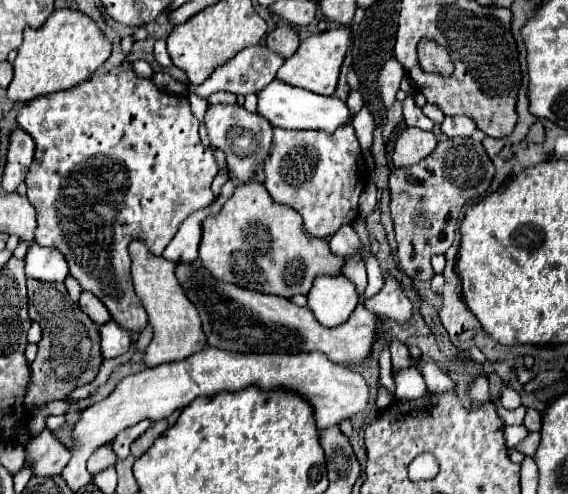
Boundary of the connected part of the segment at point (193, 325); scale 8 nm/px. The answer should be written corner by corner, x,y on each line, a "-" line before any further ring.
133,240
129,246
131,260
133,260
133,286
137,296
141,298
147,314
149,324
153,326
153,340
143,352
143,364
145,366
159,366
175,360
183,360
207,346
205,334
201,330
201,318
195,306
187,300
183,294
183,288
179,286
175,278
175,262
169,262
165,258
153,256
147,246
141,240

